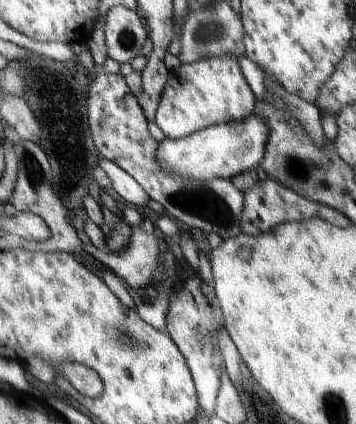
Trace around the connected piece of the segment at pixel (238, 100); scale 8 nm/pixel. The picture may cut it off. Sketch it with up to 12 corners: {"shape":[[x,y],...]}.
{"shape":[[235,55],[181,64],[153,119],[167,139],[253,114]]}

